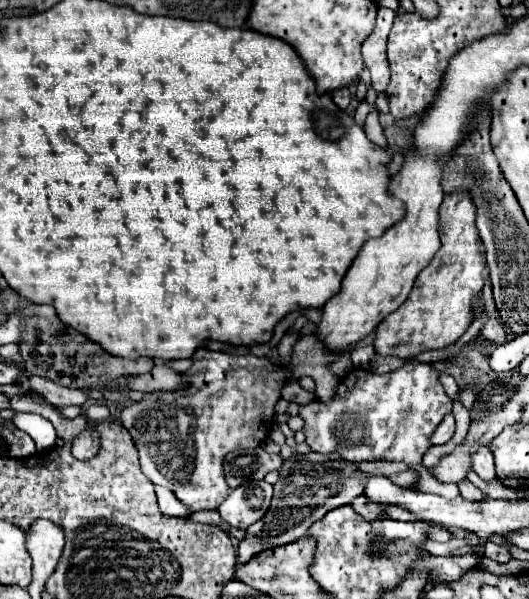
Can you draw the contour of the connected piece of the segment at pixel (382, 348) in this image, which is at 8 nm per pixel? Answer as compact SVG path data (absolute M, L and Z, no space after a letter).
M454 190L444 196L440 206L440 240L442 248L418 274L408 300L378 324L374 348L380 356L414 358L424 350L446 348L454 344L472 324L474 300L484 288L486 250L476 230L476 206L468 190Z

